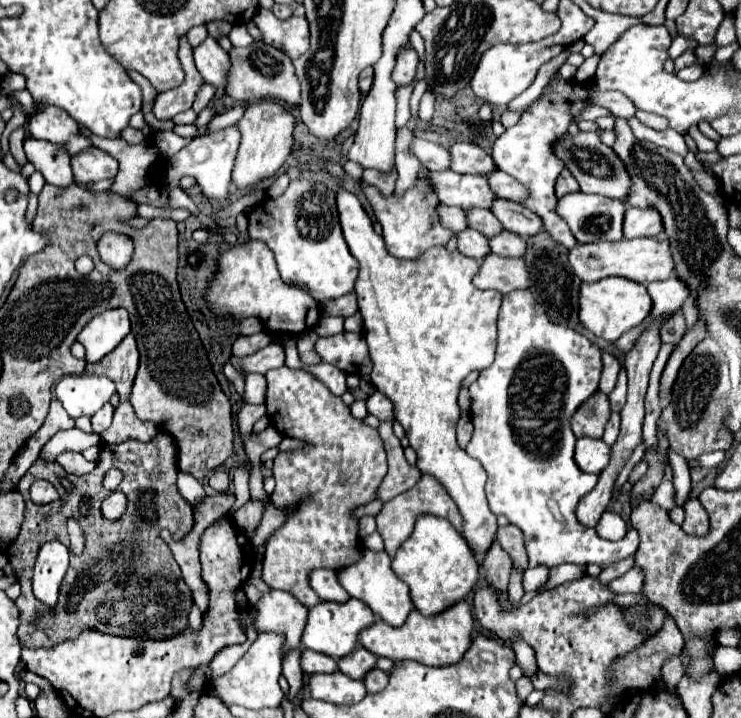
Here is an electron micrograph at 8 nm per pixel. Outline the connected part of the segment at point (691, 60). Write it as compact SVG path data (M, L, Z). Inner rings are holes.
M685 50L677 60L674 60L674 70L677 73L681 68L697 64L697 56L693 50Z

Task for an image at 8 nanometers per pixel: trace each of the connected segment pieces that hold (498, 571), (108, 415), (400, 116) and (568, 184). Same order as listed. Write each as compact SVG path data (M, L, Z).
M493 540L489 552L483 556L483 572L487 574L487 580L491 586L499 592L507 592L507 582L509 582L509 572L513 566L513 560L509 560L509 554Z
M107 402L107 404L97 412L97 416L91 418L93 432L95 432L95 434L101 434L105 428L109 428L111 422L113 422L113 406Z
M413 84L411 86L399 86L396 90L396 128L405 126L411 118L411 112L409 112L409 98L411 98L411 92L413 92Z
M563 170L557 178L557 186L555 186L555 192L557 196L565 196L565 194L571 194L571 192L577 192L579 190L579 184L577 180L573 180L573 174L569 174L567 170Z

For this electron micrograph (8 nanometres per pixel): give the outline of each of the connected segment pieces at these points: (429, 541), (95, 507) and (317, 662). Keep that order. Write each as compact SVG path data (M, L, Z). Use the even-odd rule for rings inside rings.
M421 516L413 534L401 544L393 558L393 570L411 588L415 608L423 616L437 616L463 600L479 580L479 560L469 550L465 538L451 524L437 516Z
M159 432L155 436L155 440L151 440L147 444L137 442L137 440L127 440L121 444L105 444L101 450L99 466L91 474L85 474L85 476L69 476L63 472L63 468L57 462L37 460L25 472L25 476L19 480L17 490L23 494L23 498L27 502L27 510L25 510L25 522L21 526L21 534L17 536L15 544L9 546L7 558L9 558L9 564L15 568L15 574L17 574L19 586L21 586L21 596L15 602L19 612L21 612L21 626L17 632L21 646L25 646L25 648L43 648L43 646L53 648L65 640L75 640L81 634L81 630L85 630L85 628L93 628L95 632L113 634L113 636L133 636L133 638L151 638L151 640L165 640L165 638L177 636L185 628L189 628L187 616L189 616L191 606L193 606L193 594L187 588L187 584L183 582L179 564L175 562L167 542L163 542L159 536L159 532L163 528L167 528L171 532L173 540L181 540L193 528L191 506L177 490L177 448L173 444L173 438L167 432ZM111 468L117 468L123 472L123 480L119 484L119 490L125 492L129 498L127 512L119 520L113 520L113 522L105 520L101 516L101 502L107 498L107 490L103 488L103 476ZM61 478L67 478L75 484L75 490L71 496L65 494L65 490L61 486ZM35 480L49 480L57 488L61 498L47 504L47 506L37 506L35 502L31 502L29 486ZM67 516L77 518L79 526L85 532L87 548L81 556L71 554L71 566L67 570L63 584L61 584L57 610L51 616L43 616L43 622L33 626L31 620L37 612L37 608L31 606L31 570L35 564L35 556L37 556L37 550L41 544L45 544L49 540L59 540L59 536L67 536Z
M303 650L301 654L301 666L303 666L303 672L305 674L313 674L313 672L337 672L337 662L335 660L329 660L329 656L321 656L319 652L309 652L309 650Z

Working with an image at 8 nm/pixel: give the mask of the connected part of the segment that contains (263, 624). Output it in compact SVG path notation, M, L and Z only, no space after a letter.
M249 578L245 584L243 584L243 590L249 598L249 606L257 612L257 618L255 618L255 626L259 632L265 632L265 630L275 630L285 634L285 652L283 656L295 646L301 644L301 632L303 632L303 626L305 626L305 620L307 620L307 608L295 598L295 596L289 596L287 592L279 592L279 590L273 590L269 588L261 578Z

